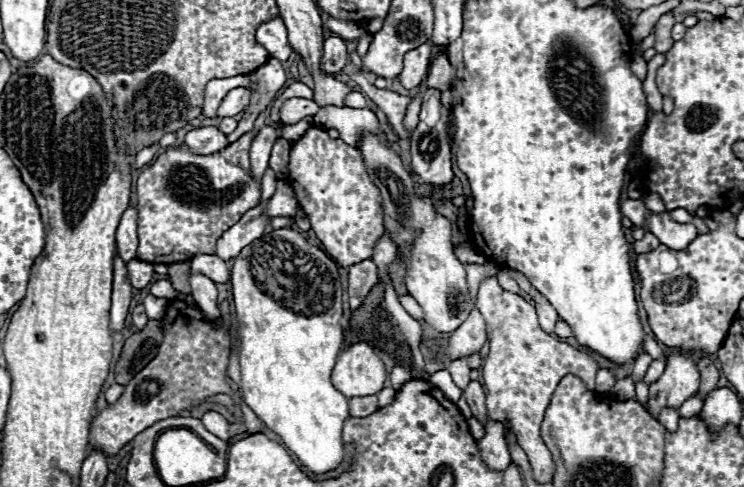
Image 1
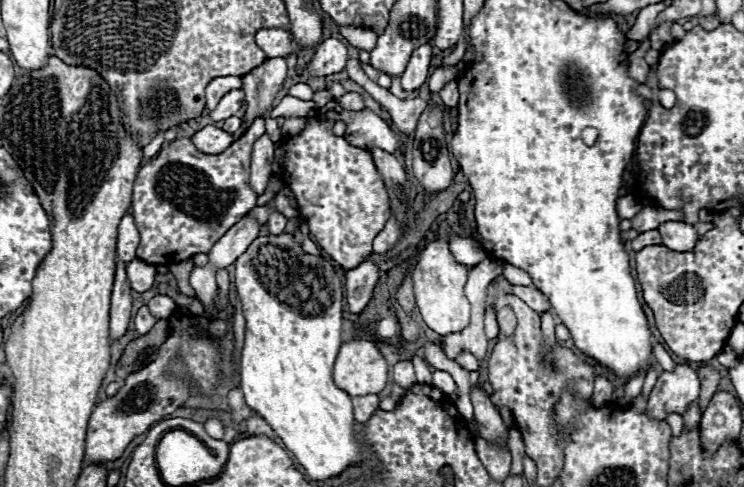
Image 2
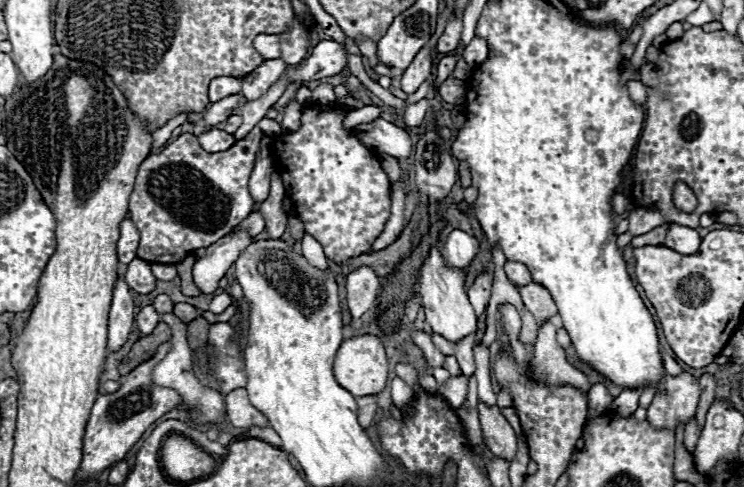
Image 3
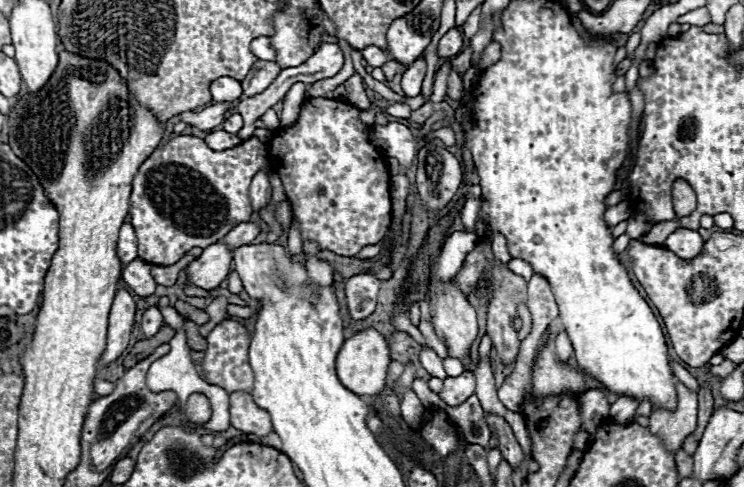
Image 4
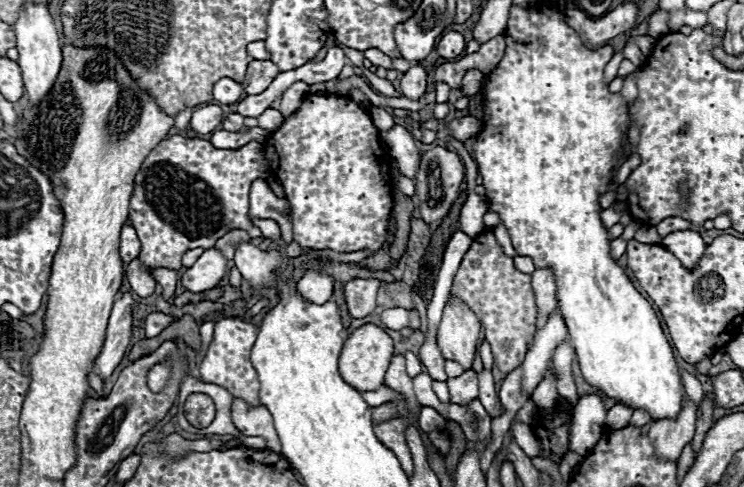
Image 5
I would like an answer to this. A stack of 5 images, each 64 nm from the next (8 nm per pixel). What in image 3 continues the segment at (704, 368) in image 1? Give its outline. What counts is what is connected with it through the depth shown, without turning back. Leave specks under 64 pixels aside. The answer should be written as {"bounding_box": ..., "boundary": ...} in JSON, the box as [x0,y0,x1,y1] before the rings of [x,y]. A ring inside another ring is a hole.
{"bounding_box":[696,374,716,426],"boundary":[[[702,374],[698,378],[700,382],[700,402],[698,402],[698,410],[696,410],[696,418],[698,418],[698,424],[702,426],[704,418],[706,418],[706,412],[710,408],[710,404],[714,402],[714,390],[716,390],[716,380],[712,374]]]}

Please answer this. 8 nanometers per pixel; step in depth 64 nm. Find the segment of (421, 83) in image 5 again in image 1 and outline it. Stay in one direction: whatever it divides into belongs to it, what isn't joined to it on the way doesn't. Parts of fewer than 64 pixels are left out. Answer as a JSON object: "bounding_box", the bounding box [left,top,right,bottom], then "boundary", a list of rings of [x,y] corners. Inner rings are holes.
{"bounding_box":[398,42,432,90],"boundary":[[[424,42],[422,46],[406,52],[404,70],[398,76],[404,88],[412,90],[426,78],[426,72],[430,66],[430,56],[432,56],[432,42]]]}

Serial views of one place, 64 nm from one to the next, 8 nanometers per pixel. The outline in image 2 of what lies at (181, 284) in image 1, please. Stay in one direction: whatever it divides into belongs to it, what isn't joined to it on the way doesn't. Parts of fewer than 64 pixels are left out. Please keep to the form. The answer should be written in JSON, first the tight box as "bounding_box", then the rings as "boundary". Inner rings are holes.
{"bounding_box":[170,260,194,296],"boundary":[[[184,260],[184,262],[178,262],[178,264],[172,264],[172,266],[170,266],[170,272],[172,272],[174,278],[176,278],[178,290],[180,290],[182,294],[186,294],[186,296],[194,296],[194,290],[192,290],[190,284],[188,284],[188,276],[190,276],[192,268],[194,268],[194,262],[192,262],[192,260]]]}

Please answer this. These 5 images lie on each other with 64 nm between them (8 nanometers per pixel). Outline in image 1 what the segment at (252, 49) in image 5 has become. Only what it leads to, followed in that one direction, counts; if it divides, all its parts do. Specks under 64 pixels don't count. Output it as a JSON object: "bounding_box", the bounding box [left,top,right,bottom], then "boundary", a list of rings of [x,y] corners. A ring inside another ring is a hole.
{"bounding_box":[256,18,292,62],"boundary":[[[272,18],[264,22],[256,32],[256,40],[270,52],[272,58],[280,62],[286,62],[292,54],[292,48],[286,36],[286,26],[280,18]]]}

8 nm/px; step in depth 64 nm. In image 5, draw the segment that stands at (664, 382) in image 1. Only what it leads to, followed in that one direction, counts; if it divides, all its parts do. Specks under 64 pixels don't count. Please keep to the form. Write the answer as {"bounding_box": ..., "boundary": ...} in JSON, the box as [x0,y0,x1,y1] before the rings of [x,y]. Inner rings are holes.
{"bounding_box":[650,396,696,460],"boundary":[[[684,396],[682,410],[676,418],[660,418],[650,422],[650,440],[658,456],[664,460],[678,460],[682,448],[692,442],[696,426],[696,404]]]}

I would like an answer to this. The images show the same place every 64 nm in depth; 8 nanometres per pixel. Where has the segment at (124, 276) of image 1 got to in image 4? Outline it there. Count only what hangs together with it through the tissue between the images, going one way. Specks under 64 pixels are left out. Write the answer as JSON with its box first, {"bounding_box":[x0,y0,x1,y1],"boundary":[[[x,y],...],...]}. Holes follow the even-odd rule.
{"bounding_box":[100,288,136,366],"boundary":[[[118,288],[110,310],[110,320],[108,320],[108,344],[102,354],[100,366],[108,366],[128,346],[128,338],[134,324],[134,312],[136,312],[136,304],[130,292],[126,288]]]}

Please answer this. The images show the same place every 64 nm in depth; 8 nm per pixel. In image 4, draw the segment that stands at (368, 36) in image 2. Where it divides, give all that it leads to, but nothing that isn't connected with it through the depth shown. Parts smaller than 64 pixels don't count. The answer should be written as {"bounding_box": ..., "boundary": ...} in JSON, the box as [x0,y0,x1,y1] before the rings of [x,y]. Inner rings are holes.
{"bounding_box":[360,46,388,68],"boundary":[[[366,46],[366,48],[360,50],[360,52],[362,52],[364,60],[368,62],[368,66],[372,66],[372,68],[378,68],[378,66],[382,66],[382,64],[388,62],[388,56],[386,56],[384,50],[380,50],[378,46]]]}

